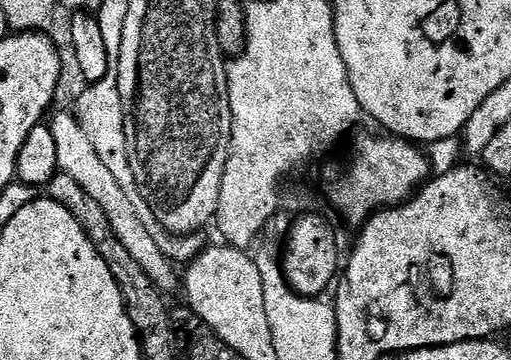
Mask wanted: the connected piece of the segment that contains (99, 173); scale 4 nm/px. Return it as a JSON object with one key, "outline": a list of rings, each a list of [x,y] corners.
{"outline":[[[73,113],[58,114],[52,118],[49,119],[48,125],[52,137],[56,139],[59,171],[72,176],[72,180],[76,180],[76,184],[80,184],[80,188],[84,188],[84,192],[88,192],[88,196],[92,196],[92,200],[100,204],[104,216],[108,216],[108,224],[112,224],[112,232],[116,232],[116,240],[120,240],[120,244],[124,244],[124,249],[132,256],[132,260],[136,260],[136,264],[144,268],[148,280],[152,280],[152,284],[156,284],[156,288],[162,291],[163,295],[170,296],[177,286],[179,289],[179,271],[178,274],[174,271],[174,266],[166,259],[161,244],[154,239],[153,232],[142,223],[142,218],[134,207],[135,199],[130,198],[128,192],[124,192],[124,188],[120,188],[120,183],[112,177],[112,171],[104,164],[104,160],[100,160],[96,148],[92,148],[92,140],[88,140],[88,132],[84,132]]]}

